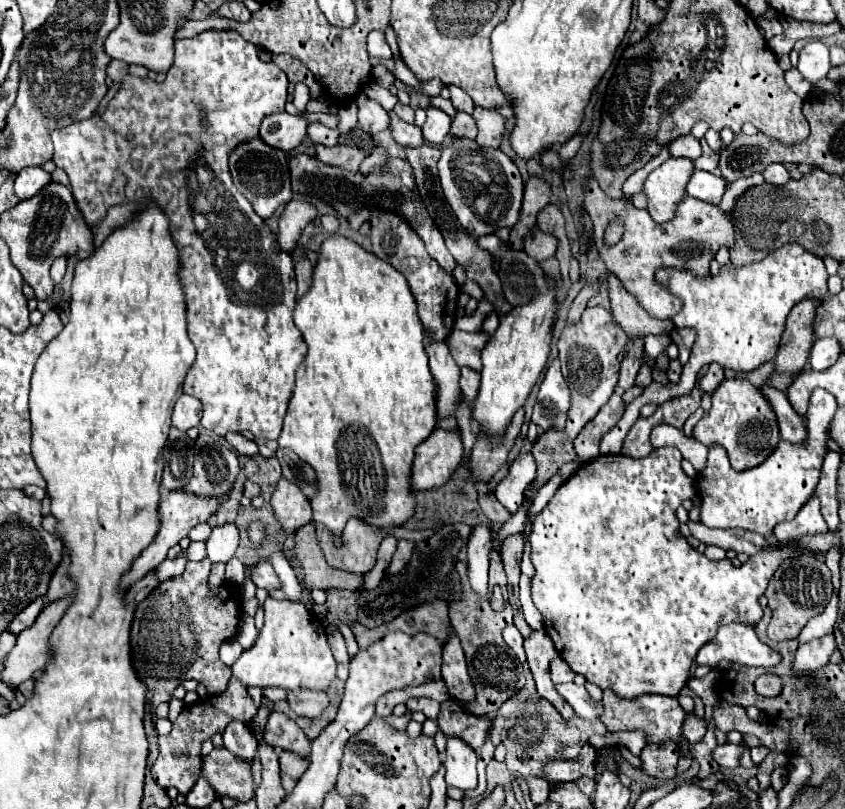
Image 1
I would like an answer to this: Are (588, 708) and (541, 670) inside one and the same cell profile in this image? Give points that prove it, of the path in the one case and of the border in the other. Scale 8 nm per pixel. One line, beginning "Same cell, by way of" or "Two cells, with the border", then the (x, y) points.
Two cells, with the border (555, 684), (556, 691), (570, 704), (570, 707), (572, 707), (572, 709), (575, 711), (575, 716)

